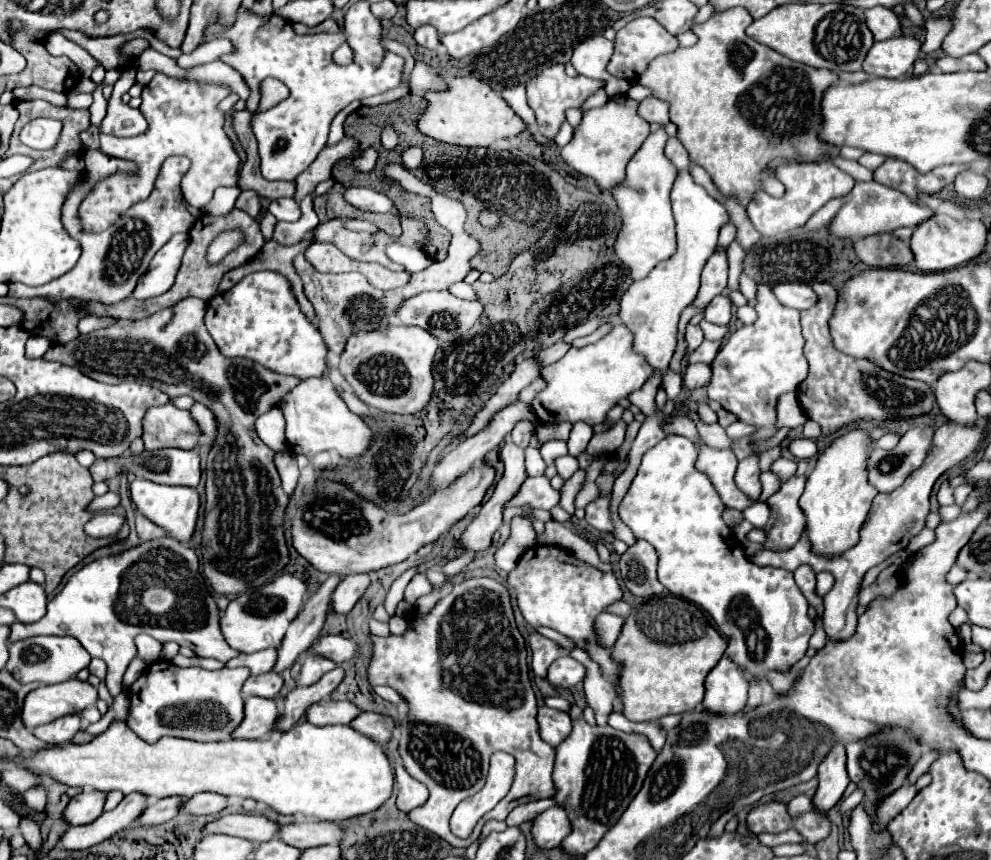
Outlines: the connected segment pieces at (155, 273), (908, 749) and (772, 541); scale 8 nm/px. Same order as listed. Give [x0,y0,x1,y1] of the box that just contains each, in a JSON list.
[[132,234,188,300],[846,728,922,810],[742,474,806,556]]

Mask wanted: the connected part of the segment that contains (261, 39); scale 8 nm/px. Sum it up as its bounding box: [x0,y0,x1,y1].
[204,6,404,182]

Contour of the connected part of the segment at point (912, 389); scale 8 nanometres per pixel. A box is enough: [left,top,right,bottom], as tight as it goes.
[798,284,934,434]

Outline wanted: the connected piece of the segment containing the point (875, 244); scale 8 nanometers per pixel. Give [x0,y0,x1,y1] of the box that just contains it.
[854,234,912,268]

